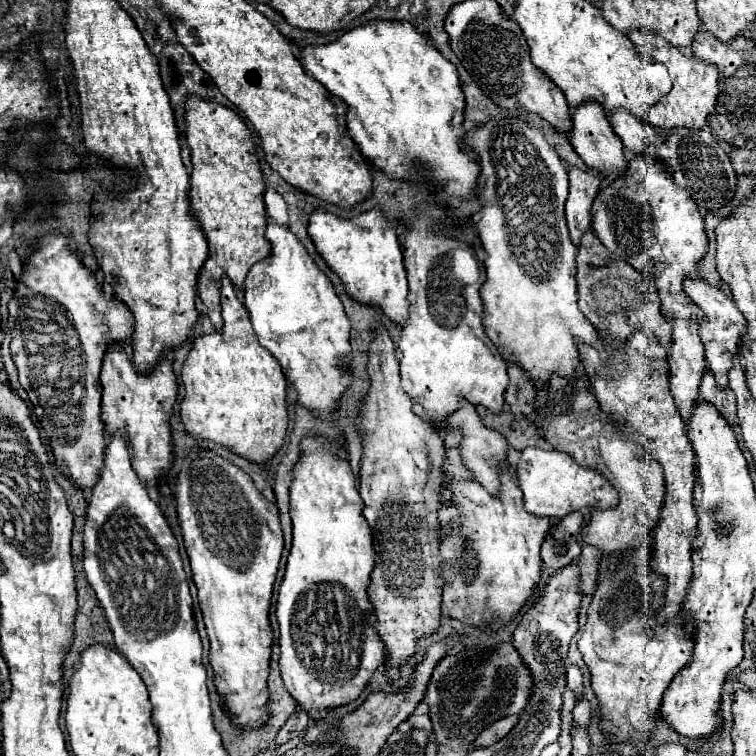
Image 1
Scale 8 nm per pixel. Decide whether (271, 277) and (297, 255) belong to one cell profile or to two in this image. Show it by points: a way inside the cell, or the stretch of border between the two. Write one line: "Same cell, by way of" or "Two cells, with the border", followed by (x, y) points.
Same cell, by way of (286, 273)

